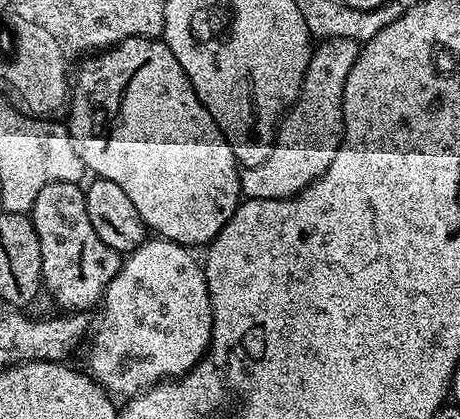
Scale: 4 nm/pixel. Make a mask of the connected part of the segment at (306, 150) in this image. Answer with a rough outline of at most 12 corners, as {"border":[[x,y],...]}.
{"border":[[321,39],[247,199],[285,200],[344,141],[342,90],[361,45]]}

